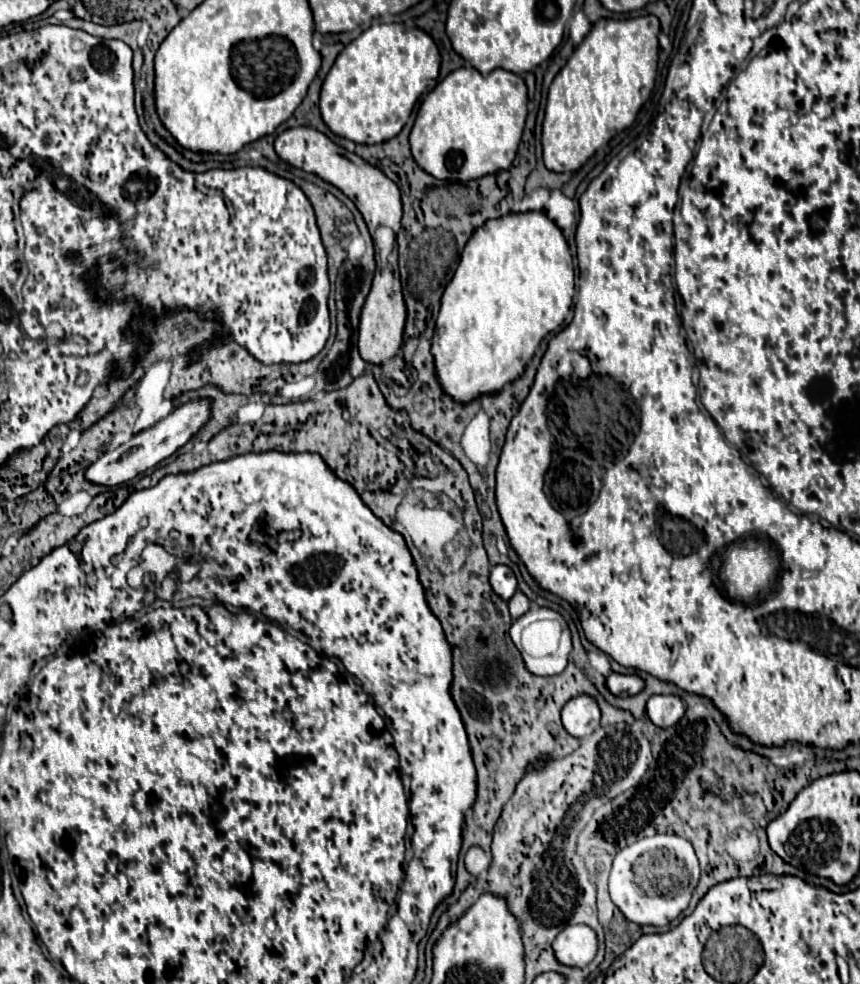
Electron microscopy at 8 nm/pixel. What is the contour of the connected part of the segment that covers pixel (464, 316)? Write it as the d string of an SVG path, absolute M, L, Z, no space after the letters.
M526 212L526 214L508 214L504 218L498 220L488 220L484 226L480 226L472 238L468 240L458 270L454 272L454 278L448 282L444 294L442 294L442 306L438 312L438 320L436 320L436 328L438 332L432 338L432 356L434 356L434 366L436 366L436 376L438 376L438 384L442 386L442 390L456 402L460 404L468 404L484 394L494 394L500 392L506 384L518 380L518 376L522 376L522 372L526 372L526 364L532 360L534 352L538 350L538 346L542 344L544 336L550 334L552 330L556 330L568 316L570 308L576 297L574 286L574 264L572 264L572 254L570 248L562 236L562 230L548 220L548 216L544 212Z

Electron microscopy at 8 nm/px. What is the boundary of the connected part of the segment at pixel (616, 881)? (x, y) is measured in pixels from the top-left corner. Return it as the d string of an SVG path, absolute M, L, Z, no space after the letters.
M658 834L642 838L618 852L610 870L608 890L612 902L628 920L640 926L666 926L686 910L698 878L700 866L692 844L676 834Z

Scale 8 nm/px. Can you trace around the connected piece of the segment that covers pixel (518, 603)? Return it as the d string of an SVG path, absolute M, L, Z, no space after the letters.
M516 592L516 594L510 598L508 608L510 608L512 620L518 620L518 618L530 608L530 602L528 602L528 598L526 598L522 592Z

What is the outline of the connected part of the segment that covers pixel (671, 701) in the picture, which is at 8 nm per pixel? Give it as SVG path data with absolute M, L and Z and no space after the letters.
M652 696L646 704L646 716L658 728L672 728L684 716L684 704L678 696Z

